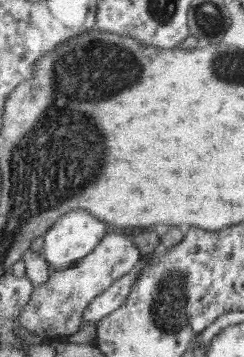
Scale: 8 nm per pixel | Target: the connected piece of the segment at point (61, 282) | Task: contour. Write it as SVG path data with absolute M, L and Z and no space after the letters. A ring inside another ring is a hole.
M112 233L97 245L96 249L83 257L70 269L62 271L52 270L51 278L42 285L35 285L30 303L24 308L20 322L22 327L26 328L33 335L40 337L60 337L69 336L78 333L82 329L85 321L86 308L101 293L104 293L112 284L124 277L127 273L133 271L133 267L141 260L140 249L132 243L132 237L129 234L112 235Z

